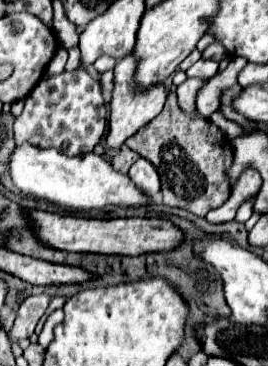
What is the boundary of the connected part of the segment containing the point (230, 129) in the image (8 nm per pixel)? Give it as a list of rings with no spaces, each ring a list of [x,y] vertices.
[[[217,109],[211,117],[209,117],[209,121],[211,123],[215,123],[221,131],[223,131],[223,135],[229,139],[229,141],[233,141],[235,137],[241,137],[241,135],[245,135],[245,129],[243,129],[243,125],[239,125],[239,123],[235,123],[235,121],[231,121],[231,119],[227,119],[225,115],[223,115],[223,111],[221,109]]]

